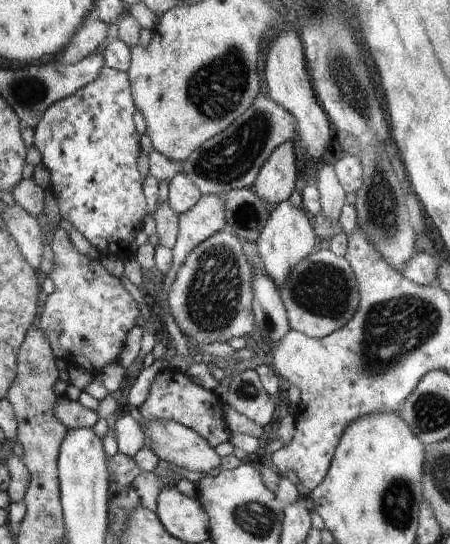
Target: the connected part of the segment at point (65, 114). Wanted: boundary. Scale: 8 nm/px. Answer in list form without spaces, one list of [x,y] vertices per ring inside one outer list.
[[[104,65],[96,80],[49,106],[34,129],[33,146],[40,151],[42,163],[51,174],[49,188],[57,200],[61,218],[72,222],[102,255],[114,255],[122,261],[134,258],[138,248],[136,236],[142,230],[144,216],[149,214],[142,192],[145,177],[136,165],[141,153],[141,135],[132,118],[136,109],[127,73]]]

